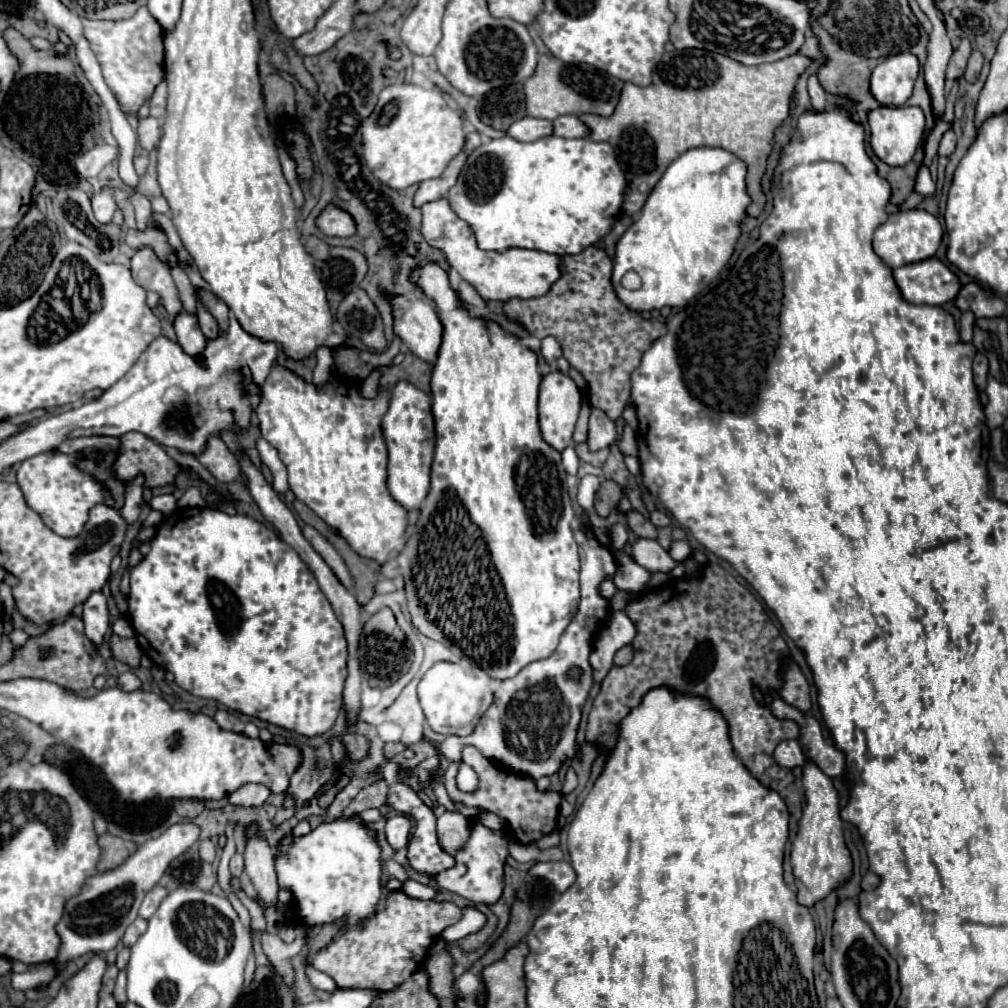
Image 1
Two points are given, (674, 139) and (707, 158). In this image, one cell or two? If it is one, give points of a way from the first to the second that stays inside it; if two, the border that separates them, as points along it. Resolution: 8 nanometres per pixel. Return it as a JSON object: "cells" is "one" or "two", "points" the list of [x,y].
{"cells":"two","points":[[667,167],[685,151],[696,149],[697,147],[725,149],[725,151],[733,153],[735,157]]}

